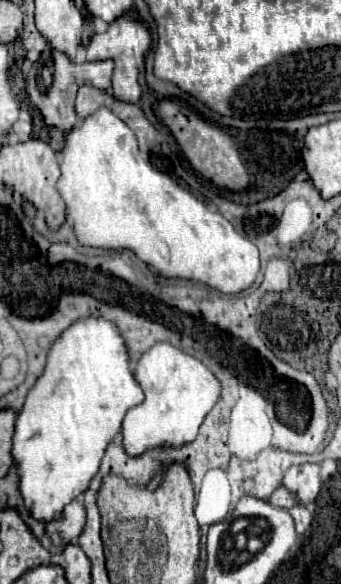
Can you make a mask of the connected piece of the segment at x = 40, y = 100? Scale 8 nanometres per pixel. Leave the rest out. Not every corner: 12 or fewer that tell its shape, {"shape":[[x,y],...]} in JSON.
{"shape":[[45,47],[27,79],[47,125],[77,125],[75,95],[111,89],[113,61],[73,63]]}

